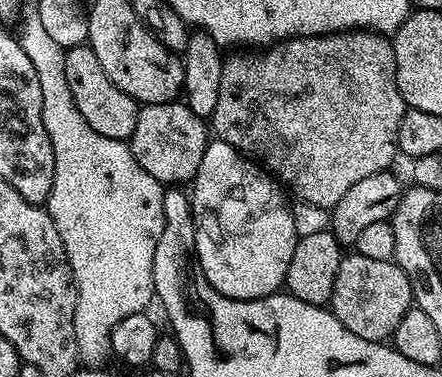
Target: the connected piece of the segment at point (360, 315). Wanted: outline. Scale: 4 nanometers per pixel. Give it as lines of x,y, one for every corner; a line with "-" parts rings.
354,251
341,259
337,277
333,279
329,309
342,328
353,335
361,335
361,339
386,342
412,305
409,279
403,268
394,261
368,259
366,255

